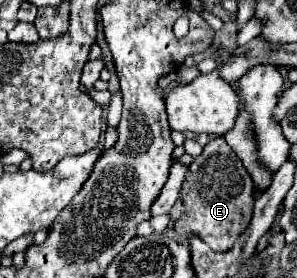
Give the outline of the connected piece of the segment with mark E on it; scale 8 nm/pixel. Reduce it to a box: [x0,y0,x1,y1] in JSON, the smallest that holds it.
[173,136,253,252]

